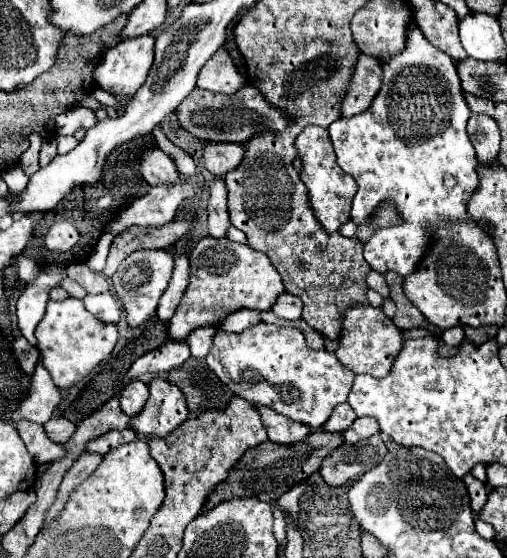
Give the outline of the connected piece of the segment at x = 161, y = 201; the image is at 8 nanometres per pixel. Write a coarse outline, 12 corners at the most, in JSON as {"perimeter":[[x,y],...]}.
{"perimeter":[[188,183],[150,187],[120,209],[94,247],[88,267],[102,271],[124,229],[160,227],[194,195]]}

